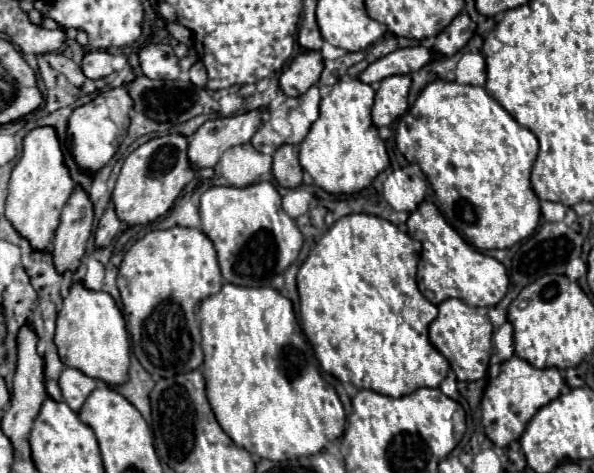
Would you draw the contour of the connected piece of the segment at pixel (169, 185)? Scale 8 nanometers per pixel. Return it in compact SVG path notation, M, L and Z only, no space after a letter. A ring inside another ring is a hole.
M168 134L160 138L152 138L140 148L136 148L122 166L114 188L114 206L116 214L122 222L128 224L146 224L164 216L182 188L194 178L194 166L188 158L188 138L182 134Z

